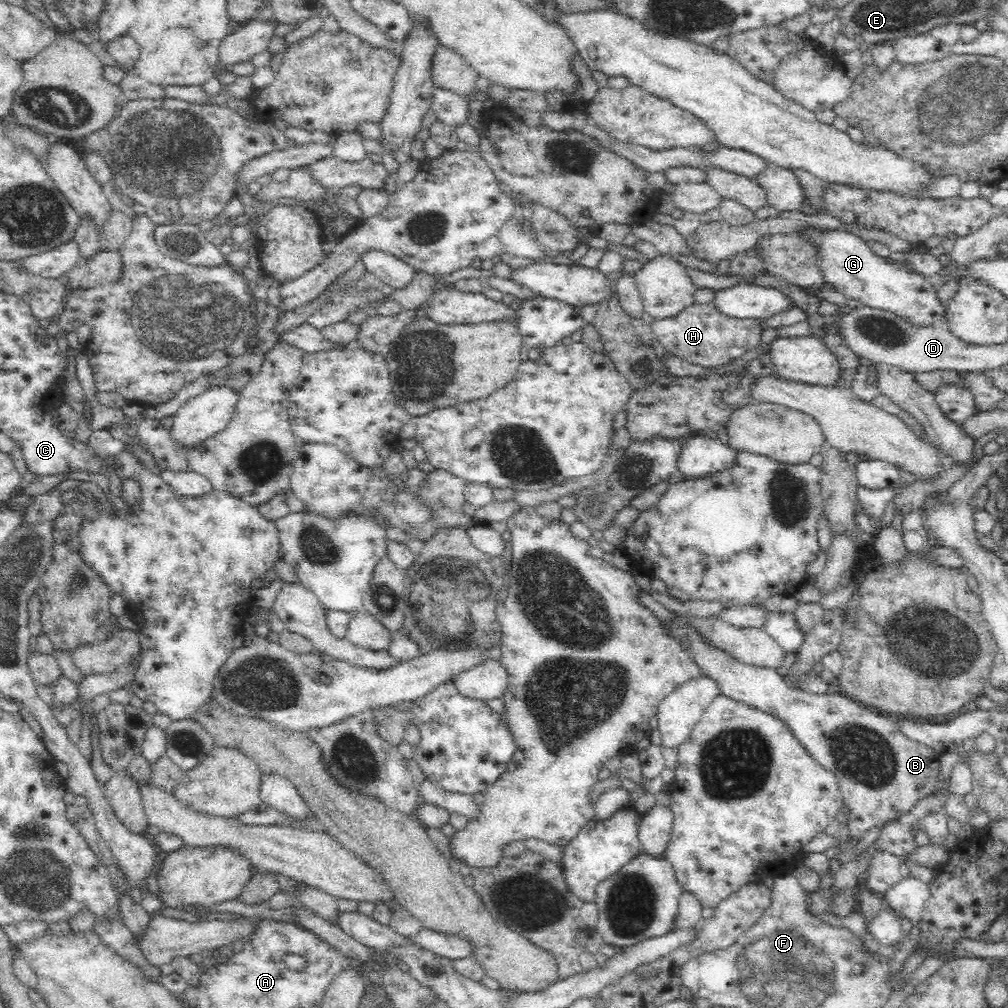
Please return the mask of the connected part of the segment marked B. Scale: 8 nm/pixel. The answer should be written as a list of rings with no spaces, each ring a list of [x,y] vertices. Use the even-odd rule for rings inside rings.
[[[681,617],[676,620],[676,624],[666,624],[666,627],[668,627],[671,636],[674,636],[686,649],[690,650],[690,655],[698,661],[703,674],[710,675],[718,681],[720,692],[782,721],[794,738],[810,753],[810,756],[836,777],[843,796],[843,804],[849,808],[848,835],[855,845],[860,840],[864,840],[868,830],[880,828],[888,822],[894,822],[902,814],[910,812],[920,800],[924,800],[936,792],[938,782],[940,782],[940,774],[942,774],[940,752],[910,739],[902,731],[898,718],[886,718],[886,716],[880,716],[872,710],[866,710],[864,705],[840,694],[836,689],[832,689],[826,694],[812,694],[804,692],[792,684],[788,686],[774,667],[747,665],[733,660],[721,650],[706,645]]]

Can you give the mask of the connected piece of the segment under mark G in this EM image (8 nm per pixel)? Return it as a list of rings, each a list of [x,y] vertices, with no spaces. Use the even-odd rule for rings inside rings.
[[[814,227],[802,228],[795,234],[813,246],[813,261],[823,279],[847,299],[859,301],[861,305],[894,311],[902,317],[908,317],[916,325],[945,321],[945,305],[938,298],[932,279],[876,255],[868,246],[868,240],[858,237],[858,233]]]

